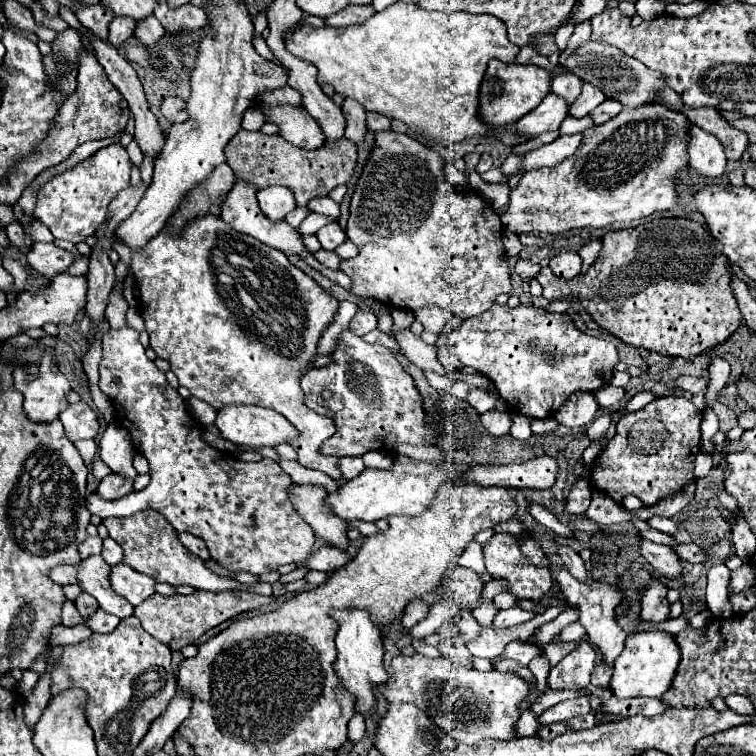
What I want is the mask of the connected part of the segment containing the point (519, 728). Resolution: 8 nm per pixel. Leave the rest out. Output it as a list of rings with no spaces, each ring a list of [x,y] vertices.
[[[525,711],[525,713],[519,717],[519,721],[515,723],[515,735],[517,735],[517,737],[531,737],[531,735],[537,733],[537,729],[539,729],[539,725],[537,725],[537,715],[533,715],[531,711]]]

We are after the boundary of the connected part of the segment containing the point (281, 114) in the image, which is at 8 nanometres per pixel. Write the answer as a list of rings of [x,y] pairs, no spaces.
[[[257,101],[269,123],[279,127],[279,135],[295,147],[319,149],[325,143],[325,135],[317,121],[307,113],[303,105],[263,105]]]

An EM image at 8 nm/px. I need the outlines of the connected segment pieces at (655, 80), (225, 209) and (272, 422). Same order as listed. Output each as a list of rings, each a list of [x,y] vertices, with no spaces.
[[[587,41],[587,45],[581,45],[563,63],[563,67],[569,69],[571,73],[579,73],[579,77],[583,77],[583,81],[591,81],[593,85],[599,85],[599,89],[603,89],[605,97],[619,99],[627,107],[641,105],[643,101],[659,101],[657,97],[653,97],[653,93],[655,93],[655,89],[665,85],[663,77],[659,77],[659,73],[655,73],[653,69],[645,67],[641,61],[631,59],[625,53],[621,53],[619,49],[615,49],[607,43],[597,43],[597,41]]]
[[[235,179],[235,185],[233,189],[227,193],[225,201],[223,201],[223,207],[221,207],[221,217],[223,221],[227,221],[235,231],[239,233],[245,233],[245,235],[251,235],[259,241],[263,241],[265,245],[269,247],[275,247],[279,251],[283,251],[285,255],[295,255],[299,259],[305,259],[307,255],[313,255],[305,249],[303,245],[303,239],[299,235],[299,231],[295,227],[291,227],[287,221],[269,221],[269,217],[263,215],[263,211],[259,209],[259,203],[257,203],[257,191],[255,191],[255,185],[249,185],[245,179]]]
[[[255,405],[221,407],[215,427],[223,439],[251,447],[273,447],[295,437],[295,427],[283,415]]]

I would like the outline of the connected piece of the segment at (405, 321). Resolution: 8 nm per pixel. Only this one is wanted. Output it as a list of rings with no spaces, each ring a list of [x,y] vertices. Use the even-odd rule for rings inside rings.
[[[393,309],[391,317],[393,317],[393,329],[395,331],[399,331],[401,327],[411,327],[411,323],[413,323],[413,313],[407,309]]]

